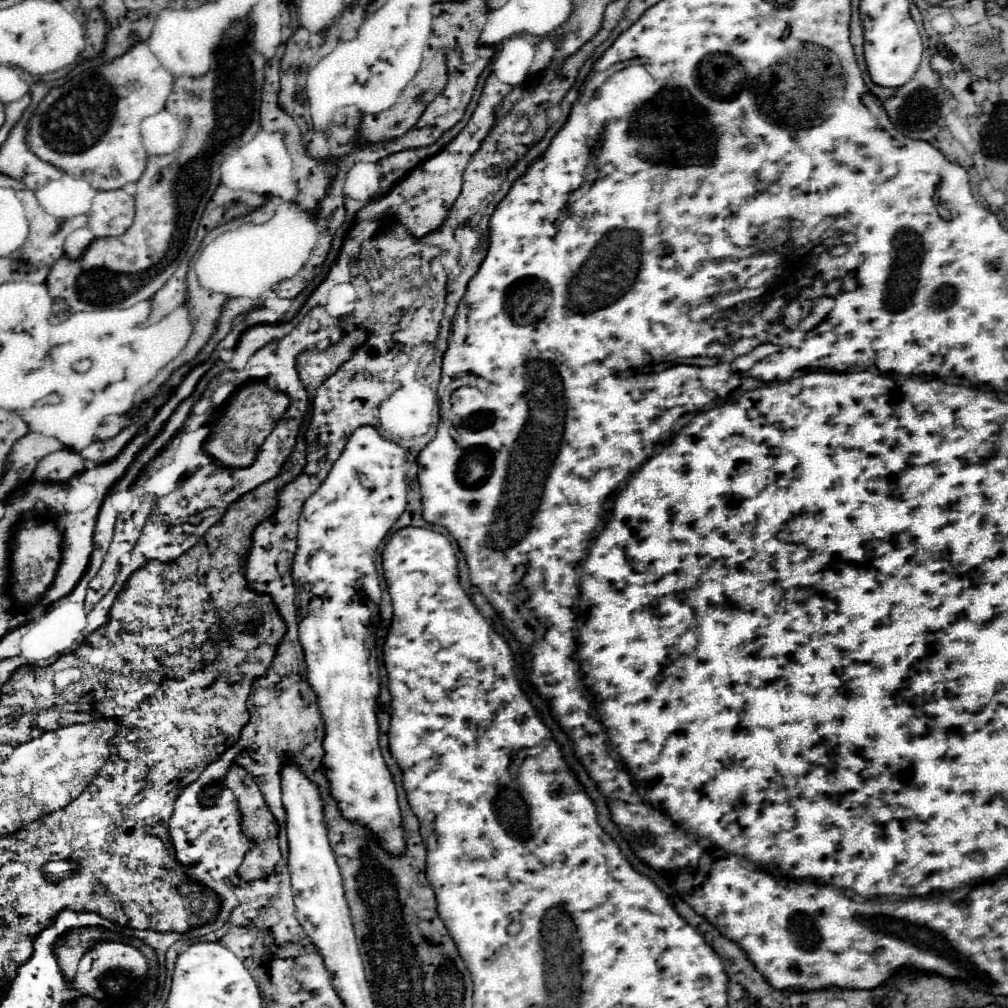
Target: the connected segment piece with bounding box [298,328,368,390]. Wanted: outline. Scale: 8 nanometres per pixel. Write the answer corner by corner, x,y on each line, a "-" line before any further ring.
354,330
342,336
342,340
328,350
306,350
298,356
298,370
306,390
316,390
326,378
330,378
346,360
354,356
354,350
360,348
368,338
368,332

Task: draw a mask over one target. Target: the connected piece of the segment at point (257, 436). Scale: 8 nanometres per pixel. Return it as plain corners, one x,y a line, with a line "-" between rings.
250,382
250,384
242,386
232,396
232,400
226,404
224,414
220,414
220,418
214,422
212,434
206,440
204,450
212,458
216,458
218,464
222,464
222,466
248,466
248,464
252,464
252,460
256,458
256,452
248,452
245,449
258,450
274,428
274,424
282,418
288,404
290,404
288,398
278,390
272,390
266,382

